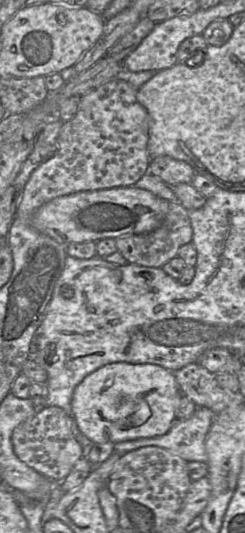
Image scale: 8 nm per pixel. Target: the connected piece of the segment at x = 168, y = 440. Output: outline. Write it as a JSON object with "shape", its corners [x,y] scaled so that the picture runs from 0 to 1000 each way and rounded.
{"shape":[[[800,764],[780,784],[751,790],[714,786],[669,816],[473,831],[465,848],[498,856],[571,841],[645,839],[731,856],[759,867],[845,869],[837,826],[873,784],[878,777],[857,767]]]}

